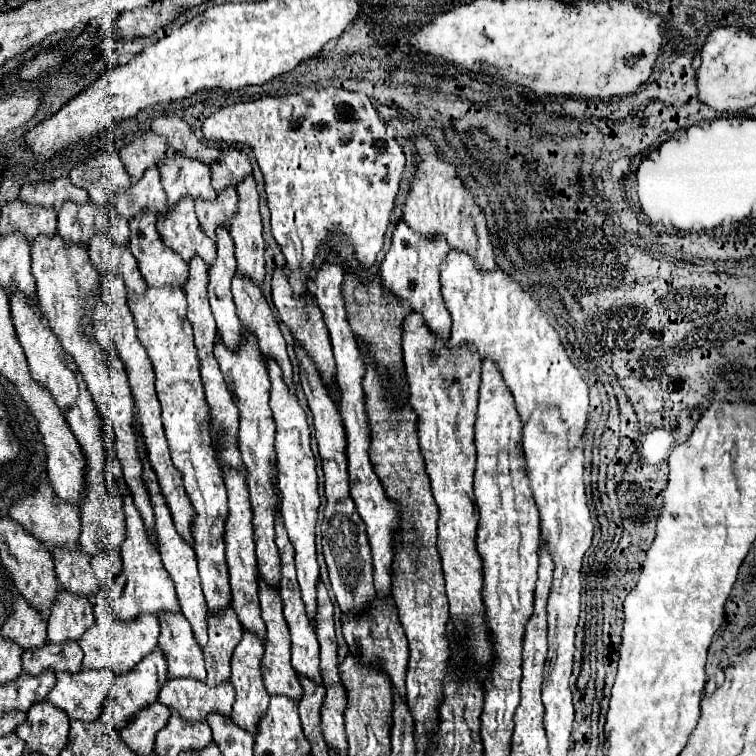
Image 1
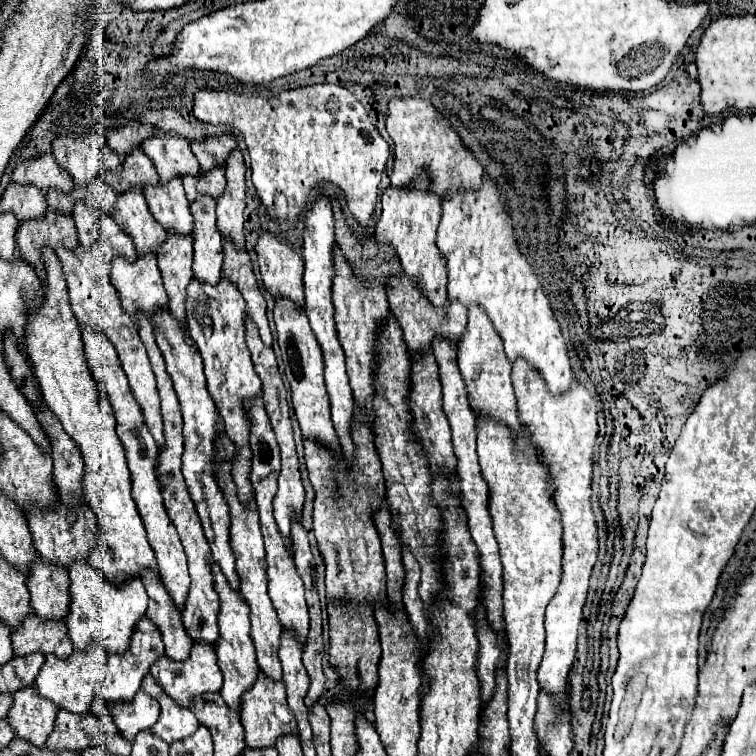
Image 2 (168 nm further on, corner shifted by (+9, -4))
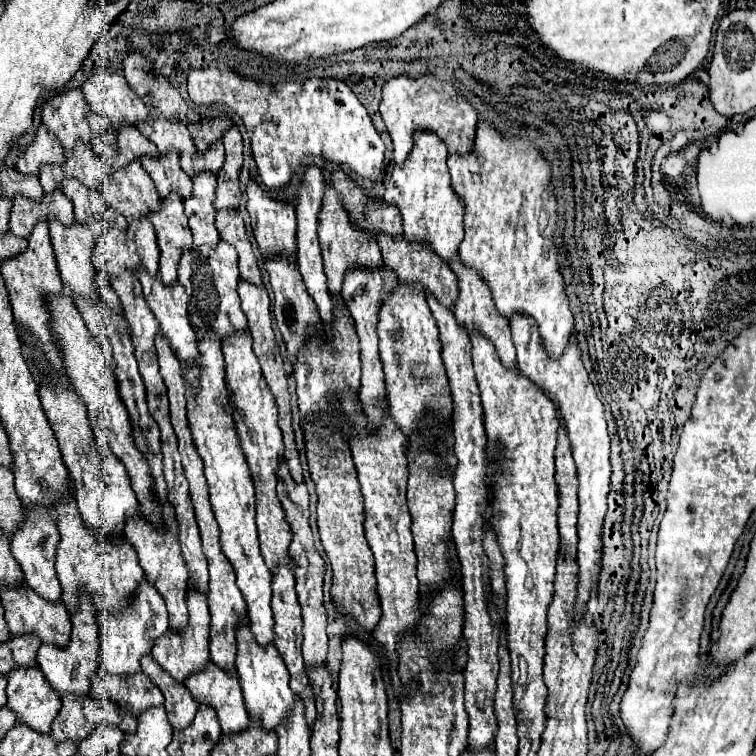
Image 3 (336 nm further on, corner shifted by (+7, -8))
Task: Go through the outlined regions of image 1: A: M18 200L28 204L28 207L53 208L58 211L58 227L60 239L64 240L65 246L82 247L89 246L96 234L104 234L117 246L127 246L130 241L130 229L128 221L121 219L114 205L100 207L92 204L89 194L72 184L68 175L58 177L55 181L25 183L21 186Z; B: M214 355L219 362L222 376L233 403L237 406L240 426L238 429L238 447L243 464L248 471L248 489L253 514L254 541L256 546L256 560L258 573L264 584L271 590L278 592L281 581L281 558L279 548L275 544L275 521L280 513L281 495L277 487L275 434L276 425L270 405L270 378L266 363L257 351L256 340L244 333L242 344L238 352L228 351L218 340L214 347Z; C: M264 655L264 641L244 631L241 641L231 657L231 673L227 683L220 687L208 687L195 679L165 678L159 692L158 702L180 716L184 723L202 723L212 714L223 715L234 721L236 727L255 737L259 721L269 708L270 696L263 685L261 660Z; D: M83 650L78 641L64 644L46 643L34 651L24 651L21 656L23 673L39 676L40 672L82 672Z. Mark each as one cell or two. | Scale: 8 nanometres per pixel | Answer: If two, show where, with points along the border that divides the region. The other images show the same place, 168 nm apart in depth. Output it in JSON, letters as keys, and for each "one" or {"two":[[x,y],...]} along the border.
{"A":{"two":[[89,200],[87,203],[81,204],[68,200],[57,210]]},"B":"one","C":{"two":[[227,681],[231,684],[235,693],[229,717]]},"D":"one"}

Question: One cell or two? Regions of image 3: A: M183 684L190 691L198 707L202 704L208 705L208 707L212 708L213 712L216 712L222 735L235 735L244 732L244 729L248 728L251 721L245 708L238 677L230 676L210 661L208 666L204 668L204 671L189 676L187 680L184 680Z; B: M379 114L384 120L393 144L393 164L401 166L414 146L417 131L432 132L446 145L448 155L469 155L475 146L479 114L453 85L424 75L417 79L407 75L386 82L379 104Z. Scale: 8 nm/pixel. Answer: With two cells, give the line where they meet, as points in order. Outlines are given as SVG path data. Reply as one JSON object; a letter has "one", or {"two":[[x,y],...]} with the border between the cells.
{"A":"one","B":"one"}

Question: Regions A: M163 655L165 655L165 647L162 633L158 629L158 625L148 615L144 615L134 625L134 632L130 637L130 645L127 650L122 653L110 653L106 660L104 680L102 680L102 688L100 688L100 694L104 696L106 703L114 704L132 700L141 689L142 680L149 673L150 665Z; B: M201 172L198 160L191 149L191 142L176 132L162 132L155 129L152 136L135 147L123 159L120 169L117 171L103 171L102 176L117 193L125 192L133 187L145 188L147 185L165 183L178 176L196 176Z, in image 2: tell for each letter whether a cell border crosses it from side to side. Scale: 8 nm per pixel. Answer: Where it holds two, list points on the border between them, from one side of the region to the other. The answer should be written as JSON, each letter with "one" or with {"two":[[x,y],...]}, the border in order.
{"A":"one","B":{"two":[[141,145],[141,150],[153,163],[159,177],[159,182]]}}

